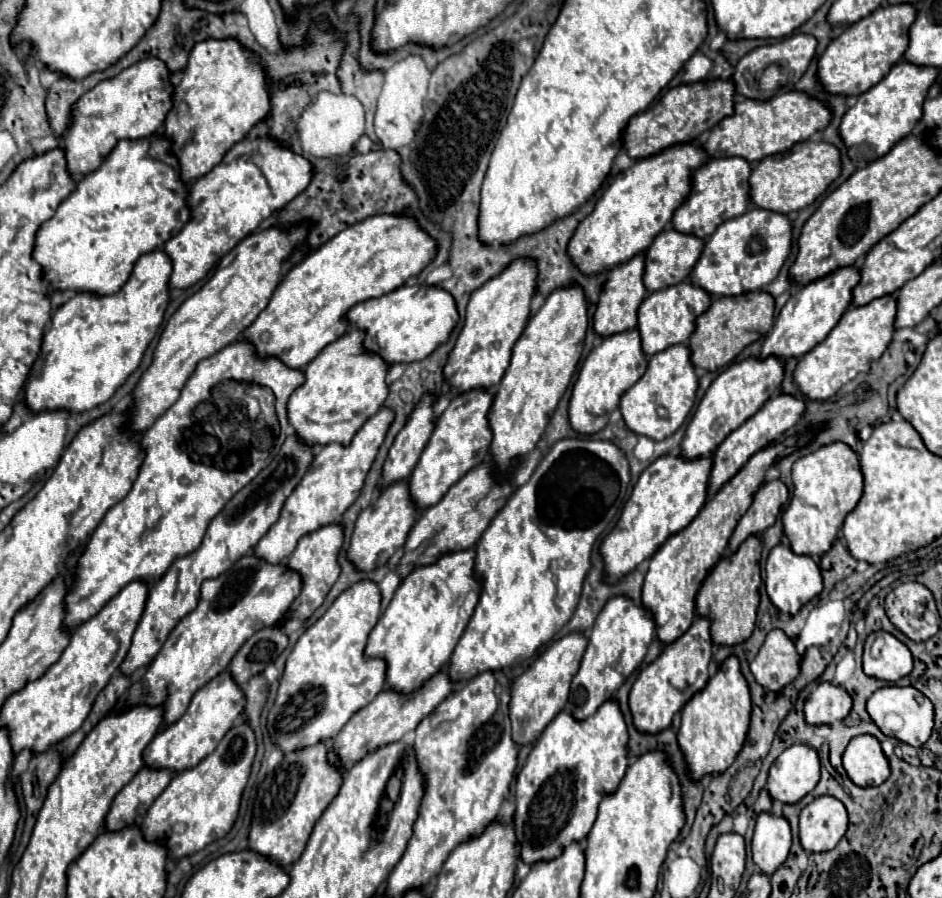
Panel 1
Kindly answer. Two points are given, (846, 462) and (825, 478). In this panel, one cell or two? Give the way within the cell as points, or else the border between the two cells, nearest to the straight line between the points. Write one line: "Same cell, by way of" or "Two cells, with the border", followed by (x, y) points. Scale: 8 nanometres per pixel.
Same cell, by way of (837, 476)

